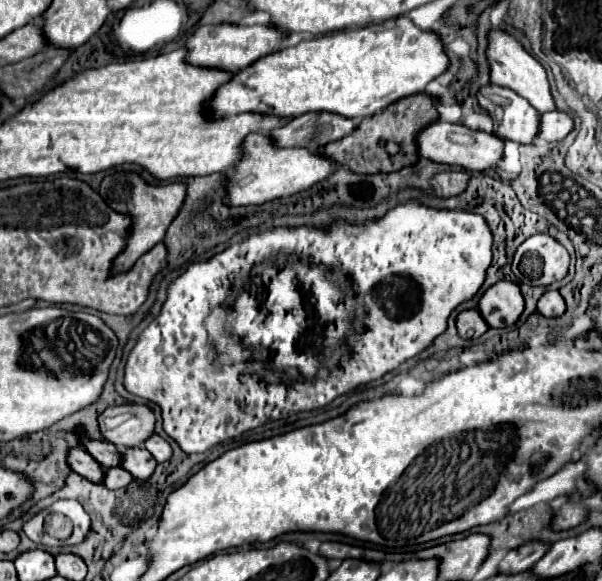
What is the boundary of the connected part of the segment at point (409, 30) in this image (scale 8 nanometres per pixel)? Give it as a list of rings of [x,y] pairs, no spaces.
[[[409,16],[381,24],[331,32],[273,52],[243,68],[207,102],[213,116],[259,112],[301,116],[305,112],[337,112],[347,118],[365,118],[381,112],[395,100],[423,92],[425,86],[449,68],[451,60],[439,32],[421,30]]]

